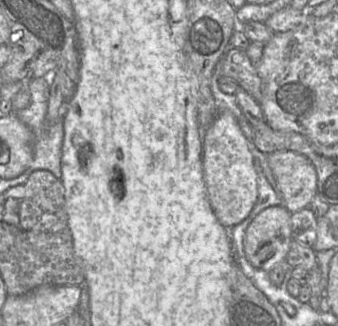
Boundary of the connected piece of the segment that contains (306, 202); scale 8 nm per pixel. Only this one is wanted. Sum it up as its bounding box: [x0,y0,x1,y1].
[268,150,318,213]

